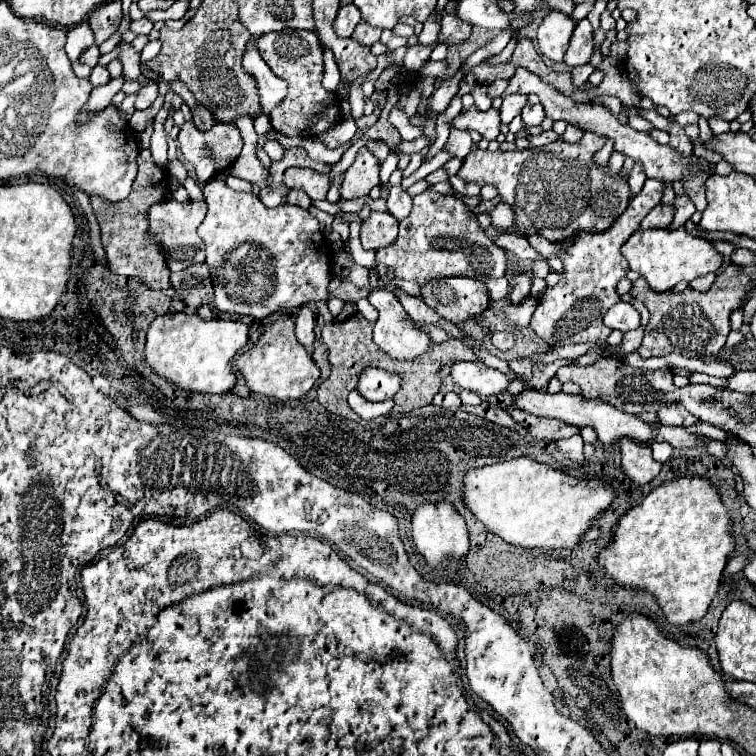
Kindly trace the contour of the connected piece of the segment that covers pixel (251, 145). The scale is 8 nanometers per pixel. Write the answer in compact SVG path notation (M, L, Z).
M240 116L238 118L238 128L242 132L242 140L244 140L244 148L242 148L242 154L238 158L238 164L232 166L232 172L230 168L220 172L216 178L218 180L226 180L230 174L232 176L238 176L242 180L248 180L252 184L256 184L258 188L266 188L266 178L268 178L268 170L260 164L258 156L256 156L256 142L258 142L258 134L252 126L252 116Z

